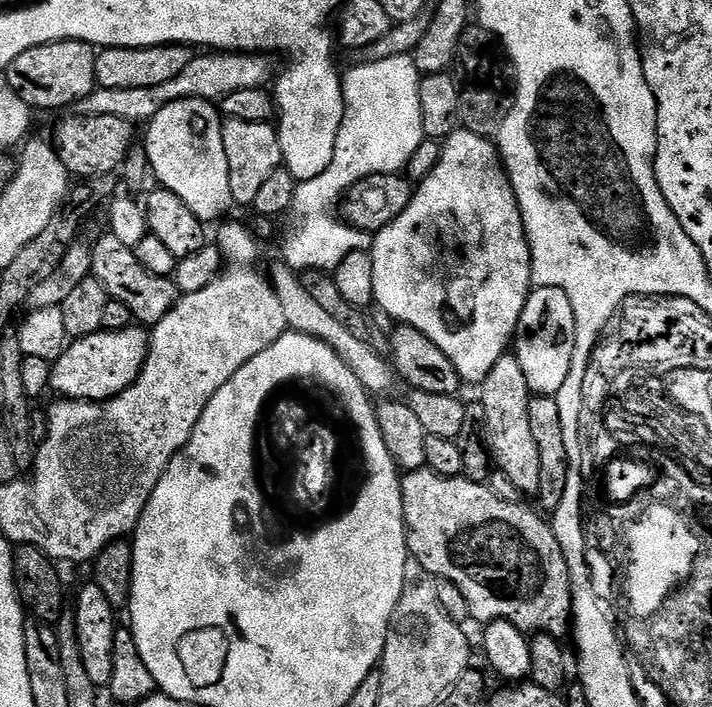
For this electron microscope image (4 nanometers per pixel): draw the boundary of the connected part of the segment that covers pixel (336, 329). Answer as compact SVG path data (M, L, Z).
M277 262L270 271L272 288L278 294L278 302L282 302L282 314L286 314L286 322L293 332L301 332L307 336L316 337L330 345L336 354L352 370L354 376L362 382L367 391L376 396L387 395L396 383L395 369L391 363L377 349L368 347L364 342L354 337L345 326L343 320L331 317L329 313L313 297L310 290L306 290L303 279L298 275L297 269L289 268L283 262Z

